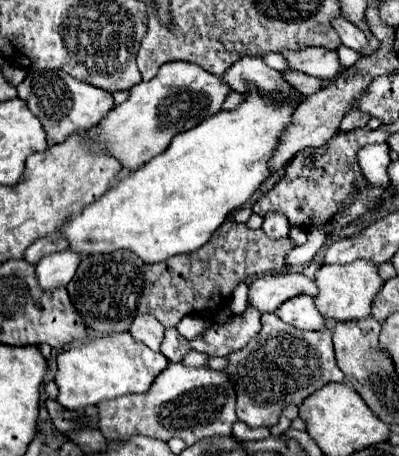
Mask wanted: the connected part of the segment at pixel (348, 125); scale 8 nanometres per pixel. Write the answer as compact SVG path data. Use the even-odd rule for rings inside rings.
M350 110L342 124L340 124L340 132L348 132L348 130L356 130L356 128L362 128L366 126L366 122L370 120L370 116L366 112L358 112L358 110Z

